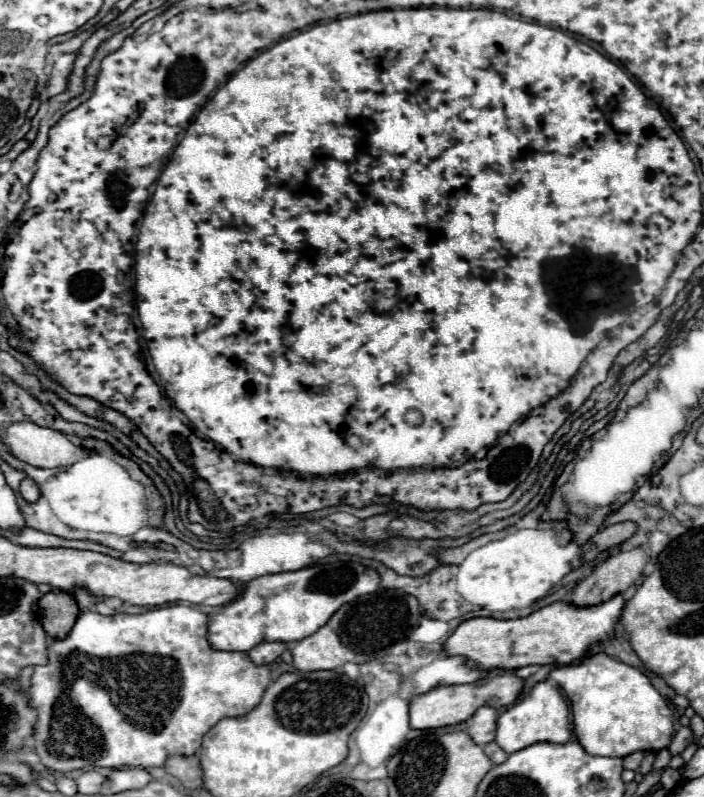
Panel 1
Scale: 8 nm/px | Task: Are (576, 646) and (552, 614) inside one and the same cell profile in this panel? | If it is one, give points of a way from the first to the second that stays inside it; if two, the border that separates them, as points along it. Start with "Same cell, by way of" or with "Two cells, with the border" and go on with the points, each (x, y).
Same cell, by way of (569, 628)

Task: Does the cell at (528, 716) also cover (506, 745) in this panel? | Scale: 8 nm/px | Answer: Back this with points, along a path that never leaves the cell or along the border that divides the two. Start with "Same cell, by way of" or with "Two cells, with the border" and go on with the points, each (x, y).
Same cell, by way of (515, 731)

